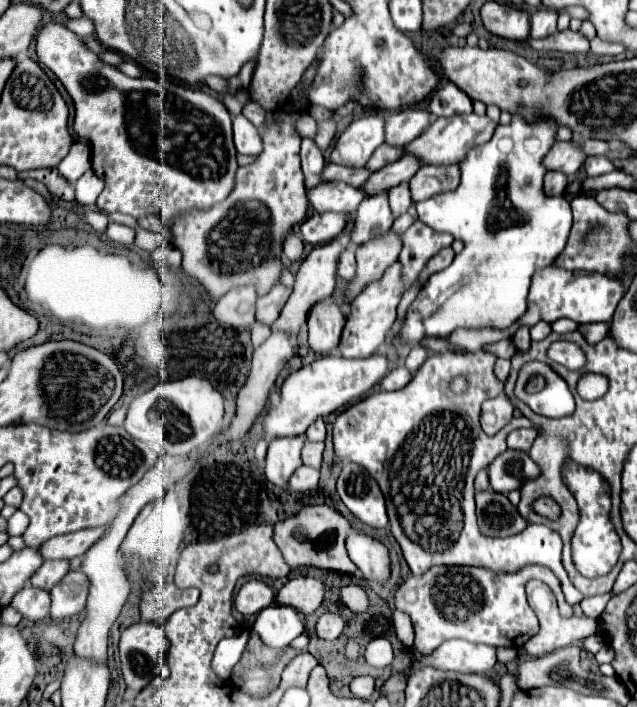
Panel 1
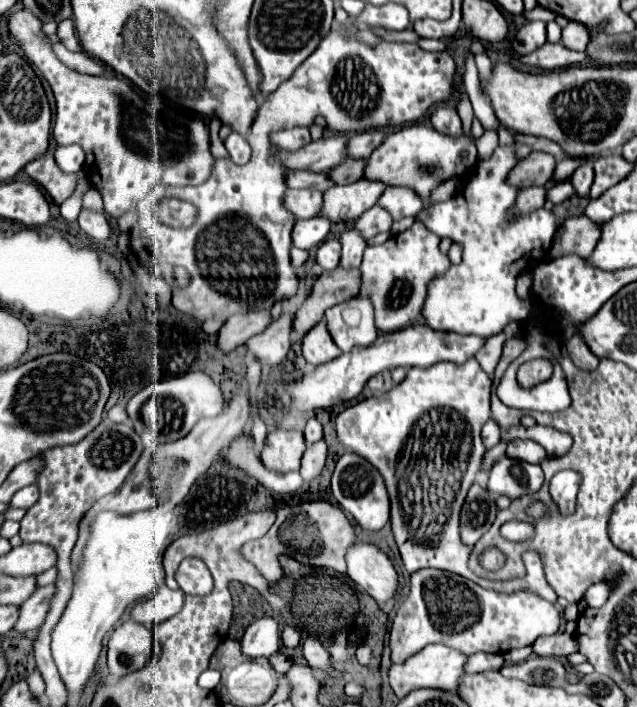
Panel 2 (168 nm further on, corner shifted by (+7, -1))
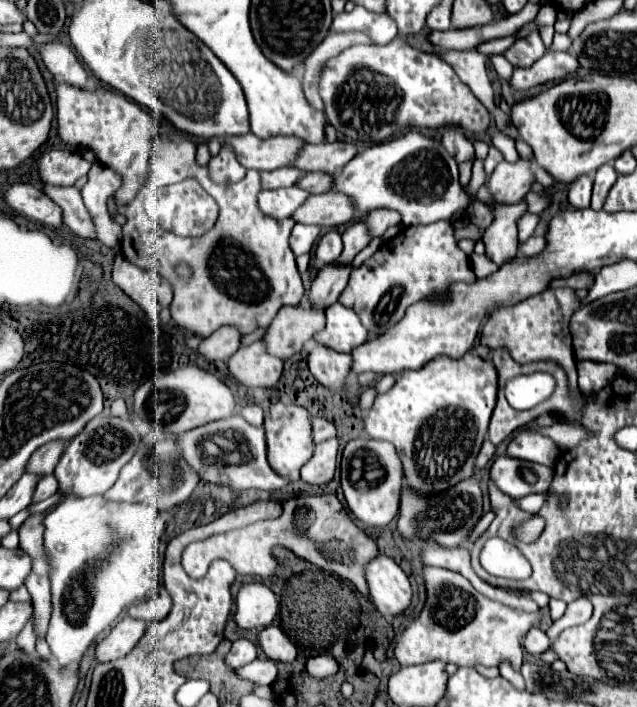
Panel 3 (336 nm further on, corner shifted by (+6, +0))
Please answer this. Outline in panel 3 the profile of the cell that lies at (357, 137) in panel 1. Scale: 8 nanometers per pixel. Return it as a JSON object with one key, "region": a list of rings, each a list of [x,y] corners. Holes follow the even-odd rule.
{"region":[[[245,134],[245,136],[231,136],[221,140],[223,146],[231,146],[233,152],[237,154],[237,160],[245,168],[253,170],[277,170],[281,166],[289,166],[299,148],[301,140],[293,140],[291,136],[275,136],[275,138],[257,138],[255,134]]]}

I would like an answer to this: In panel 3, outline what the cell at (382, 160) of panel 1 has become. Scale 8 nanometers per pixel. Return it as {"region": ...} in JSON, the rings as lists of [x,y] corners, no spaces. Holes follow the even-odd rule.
{"region":[[[309,172],[309,174],[303,174],[295,186],[307,190],[309,194],[321,194],[321,192],[327,192],[331,190],[329,184],[333,184],[333,176],[327,176],[327,174],[319,174],[319,172]]]}

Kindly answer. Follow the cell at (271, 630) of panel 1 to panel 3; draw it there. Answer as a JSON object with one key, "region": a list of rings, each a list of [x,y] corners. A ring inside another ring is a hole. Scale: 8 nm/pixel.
{"region":[[[239,638],[233,642],[231,650],[225,656],[225,664],[229,668],[239,668],[257,658],[257,642],[251,642],[247,638]]]}

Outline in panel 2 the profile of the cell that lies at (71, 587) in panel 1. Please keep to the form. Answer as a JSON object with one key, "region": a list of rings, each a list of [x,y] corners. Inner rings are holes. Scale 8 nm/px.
{"region":[[[56,585],[38,587],[36,593],[20,605],[20,619],[18,619],[14,629],[18,633],[26,633],[26,631],[38,629],[44,623],[46,615],[48,615],[50,599],[54,597],[54,593],[56,593]]]}

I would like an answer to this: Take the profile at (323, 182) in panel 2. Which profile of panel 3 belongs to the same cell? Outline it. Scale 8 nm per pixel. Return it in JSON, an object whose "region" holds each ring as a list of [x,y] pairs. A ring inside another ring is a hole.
{"region":[[[295,166],[277,168],[271,172],[261,172],[261,188],[287,188],[293,186],[301,176],[301,170]]]}

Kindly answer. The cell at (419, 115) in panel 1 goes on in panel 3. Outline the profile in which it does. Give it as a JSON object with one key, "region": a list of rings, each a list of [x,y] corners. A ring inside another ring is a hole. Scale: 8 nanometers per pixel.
{"region":[[[323,142],[323,144],[305,144],[293,166],[301,172],[325,172],[335,176],[341,168],[357,154],[355,144],[347,142]]]}

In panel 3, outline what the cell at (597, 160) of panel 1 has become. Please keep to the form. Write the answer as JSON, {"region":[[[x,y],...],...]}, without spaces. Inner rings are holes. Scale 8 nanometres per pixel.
{"region":[[[581,176],[581,180],[573,182],[569,186],[569,202],[573,208],[589,208],[591,204],[591,188],[593,188],[593,178],[591,176]]]}

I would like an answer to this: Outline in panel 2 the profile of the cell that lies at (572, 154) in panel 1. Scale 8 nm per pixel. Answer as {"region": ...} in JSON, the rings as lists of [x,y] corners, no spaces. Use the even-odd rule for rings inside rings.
{"region":[[[534,151],[518,161],[508,179],[518,189],[528,185],[546,185],[548,181],[554,179],[554,169],[556,169],[556,159],[550,153]]]}

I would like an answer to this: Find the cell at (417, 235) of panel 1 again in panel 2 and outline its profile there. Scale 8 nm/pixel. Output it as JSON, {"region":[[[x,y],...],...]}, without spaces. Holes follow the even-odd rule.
{"region":[[[416,221],[408,231],[364,251],[364,261],[360,265],[364,285],[360,287],[360,293],[372,297],[376,325],[380,331],[396,331],[420,321],[420,305],[424,303],[428,281],[434,275],[448,271],[450,265],[448,255],[440,253],[438,245],[440,237],[436,237]]]}

